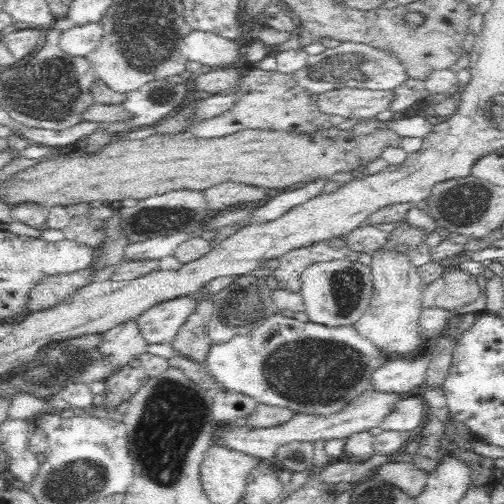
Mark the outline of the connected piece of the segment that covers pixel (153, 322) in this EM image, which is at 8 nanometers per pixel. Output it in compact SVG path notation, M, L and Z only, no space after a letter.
M195 294L160 302L136 318L136 327L146 344L172 343L177 330L186 322L195 305Z

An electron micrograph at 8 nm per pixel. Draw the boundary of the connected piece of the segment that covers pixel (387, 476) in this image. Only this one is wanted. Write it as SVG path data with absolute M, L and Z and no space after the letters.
M405 461L387 462L374 475L396 485L412 498L424 492L429 476L424 470L420 471L416 463Z

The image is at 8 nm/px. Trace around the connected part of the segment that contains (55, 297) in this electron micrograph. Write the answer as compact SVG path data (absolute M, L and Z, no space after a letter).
M91 269L77 270L68 274L52 275L40 279L28 293L25 309L40 312L60 304L91 279Z

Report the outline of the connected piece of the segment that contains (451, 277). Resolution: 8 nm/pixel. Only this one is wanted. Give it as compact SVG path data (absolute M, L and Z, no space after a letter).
M448 270L423 289L422 306L457 310L482 294L482 280L468 271Z

